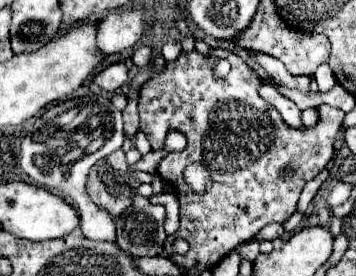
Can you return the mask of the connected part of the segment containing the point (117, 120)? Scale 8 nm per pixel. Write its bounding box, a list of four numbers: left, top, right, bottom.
[19,94,123,242]

